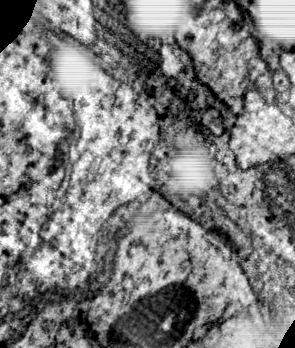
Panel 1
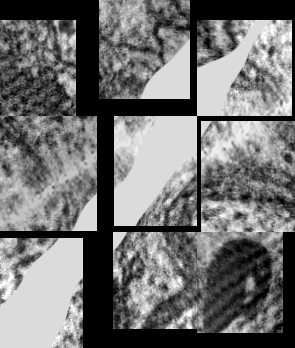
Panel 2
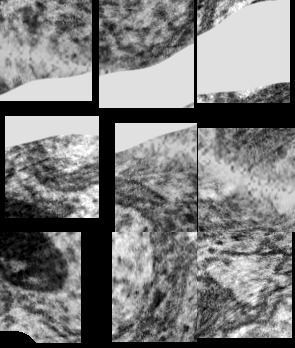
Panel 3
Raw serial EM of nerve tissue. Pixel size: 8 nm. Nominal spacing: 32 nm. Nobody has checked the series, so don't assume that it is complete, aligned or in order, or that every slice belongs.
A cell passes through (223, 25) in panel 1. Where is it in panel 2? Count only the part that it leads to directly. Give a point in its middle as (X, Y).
(124, 8)

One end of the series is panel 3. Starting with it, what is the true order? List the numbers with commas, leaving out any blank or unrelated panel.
3, 2, 1

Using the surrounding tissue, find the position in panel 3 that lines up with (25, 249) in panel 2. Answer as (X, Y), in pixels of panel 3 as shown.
(46, 23)

